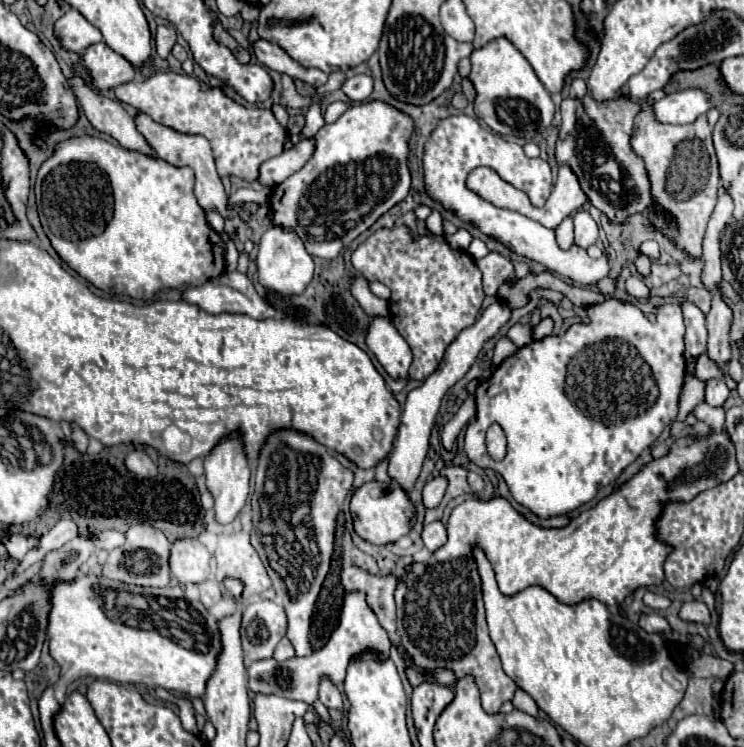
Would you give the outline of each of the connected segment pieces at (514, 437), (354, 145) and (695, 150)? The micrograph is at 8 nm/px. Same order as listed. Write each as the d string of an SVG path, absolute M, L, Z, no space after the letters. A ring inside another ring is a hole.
M605 298L605 302L601 302L601 304L587 306L585 312L589 316L587 324L579 322L579 324L569 326L569 330L563 336L547 336L543 340L531 342L531 344L519 348L507 360L503 360L501 366L497 366L497 370L491 374L491 378L479 384L479 388L475 392L475 396L477 396L477 416L465 430L463 448L465 448L465 454L469 456L469 460L475 462L477 466L493 468L495 472L499 472L503 476L503 480L509 484L509 490L511 490L513 498L519 504L523 504L525 508L529 508L533 514L537 514L539 518L559 516L559 514L577 510L579 506L593 500L601 486L607 486L607 484L615 482L615 478L629 464L633 464L645 448L649 448L659 438L659 434L677 418L677 410L679 410L677 404L679 404L679 394L681 394L683 380L685 380L685 342L683 342L685 326L683 326L683 314L680 305L668 303L662 306L655 323L647 320L647 316L641 312L641 308L637 304L621 300L621 298ZM493 422L497 422L507 436L507 454L499 462L489 456L487 446L485 446L485 432Z
M371 100L371 102L361 102L361 104L353 104L335 124L325 124L317 134L315 134L315 140L317 140L317 148L315 148L315 154L311 156L311 160L299 170L295 172L293 176L289 176L277 190L281 192L279 198L273 194L273 198L269 200L269 206L271 206L271 218L273 218L273 224L279 224L279 226L291 226L299 238L303 240L307 252L311 256L319 256L319 258L335 258L345 246L349 246L359 234L363 234L367 228L371 228L377 218L381 218L385 212L389 212L397 202L405 200L409 190L411 190L411 172L409 172L409 140L411 140L411 134L415 132L415 122L409 114L397 110L395 106L383 102L383 100Z
M643 102L643 112L639 112L639 116L635 116L635 126L633 126L633 138L631 138L631 146L635 148L635 152L639 152L639 156L643 156L643 162L647 164L647 172L651 176L651 192L655 192L655 200L659 204L661 210L671 212L677 220L679 220L679 228L675 232L677 236L677 244L679 248L687 250L693 256L701 256L701 240L703 240L703 232L707 226L707 220L715 208L715 200L717 200L717 188L719 188L719 164L717 164L717 156L715 156L715 148L711 142L711 126L707 122L707 116L699 116L695 122L691 124L659 124L653 116L651 116L651 108L653 102Z

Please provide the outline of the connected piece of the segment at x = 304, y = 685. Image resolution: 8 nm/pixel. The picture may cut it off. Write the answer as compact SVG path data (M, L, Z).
M351 592L345 596L337 628L333 630L329 642L321 650L315 650L307 658L291 658L285 662L277 662L275 658L251 662L247 666L249 690L255 694L273 694L273 696L283 696L289 700L303 700L307 704L313 704L317 700L317 684L323 674L331 676L335 684L341 684L345 680L345 670L351 658L357 658L365 652L375 652L377 660L383 662L389 658L389 648L391 642L387 638L387 632L383 632L371 608L367 608L367 602L363 600L363 592Z

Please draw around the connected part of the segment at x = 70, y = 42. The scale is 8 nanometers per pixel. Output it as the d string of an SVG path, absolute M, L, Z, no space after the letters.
M71 8L57 20L55 34L63 40L63 46L73 52L81 52L87 46L103 40L101 32L91 22L87 22L75 8Z

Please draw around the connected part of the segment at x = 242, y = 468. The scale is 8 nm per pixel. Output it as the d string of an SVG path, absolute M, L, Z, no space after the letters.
M237 436L225 438L205 458L205 478L207 478L207 490L215 500L215 520L219 524L233 522L239 516L249 496L249 462L245 452L241 450L241 442Z

